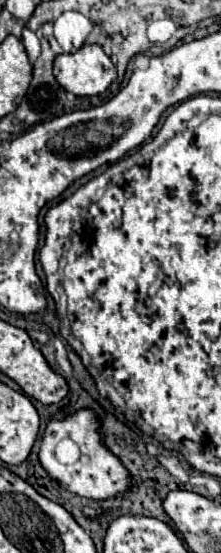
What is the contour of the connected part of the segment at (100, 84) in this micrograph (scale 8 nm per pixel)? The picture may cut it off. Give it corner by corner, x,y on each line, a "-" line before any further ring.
85,44
75,54
59,54
53,66
57,82
75,96
103,94
117,70
99,44

